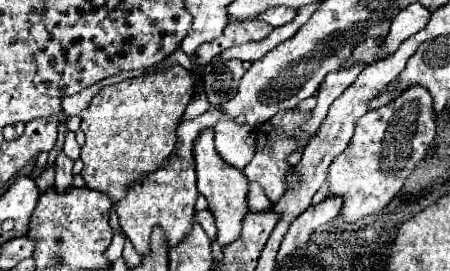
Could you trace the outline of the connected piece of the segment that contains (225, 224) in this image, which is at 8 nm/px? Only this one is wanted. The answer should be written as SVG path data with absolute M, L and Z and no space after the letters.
M203 131L201 137L195 141L195 167L197 167L197 189L209 201L209 211L213 213L217 223L215 241L219 243L219 247L227 247L229 243L241 237L241 225L245 215L249 213L247 207L249 181L245 181L245 175L239 169L225 165L225 161L217 157L217 151L213 149L213 131Z

